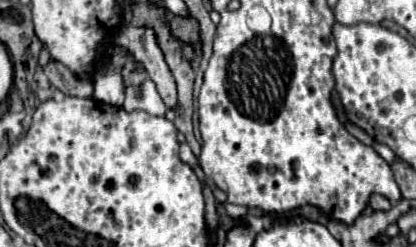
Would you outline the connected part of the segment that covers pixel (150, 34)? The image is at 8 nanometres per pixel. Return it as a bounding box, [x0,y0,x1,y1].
[115,25,177,107]

